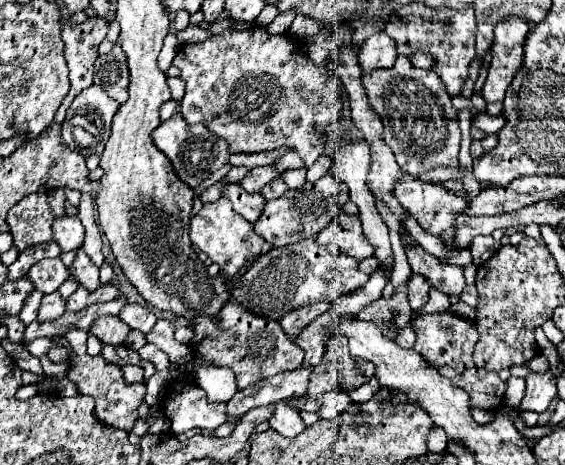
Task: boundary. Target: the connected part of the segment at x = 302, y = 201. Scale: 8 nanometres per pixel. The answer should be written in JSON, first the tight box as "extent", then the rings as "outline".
{"extent":[253,173,349,247],"outline":[[[327,173],[315,183],[307,181],[305,187],[289,189],[279,199],[267,201],[261,217],[253,223],[253,229],[255,233],[263,235],[265,241],[273,247],[297,243],[301,239],[315,237],[341,211],[345,201],[349,201],[349,191],[345,189],[345,185],[341,185],[341,181],[337,181],[331,173]]]}

